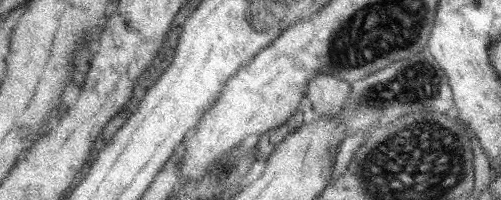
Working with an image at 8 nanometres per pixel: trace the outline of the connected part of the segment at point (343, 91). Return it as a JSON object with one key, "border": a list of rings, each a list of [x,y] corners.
{"border":[[[315,74],[308,91],[313,112],[327,118],[336,117],[345,104],[349,90],[350,85],[346,80],[327,74]]]}

